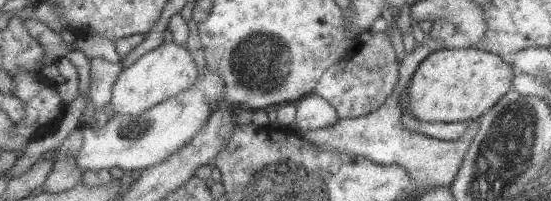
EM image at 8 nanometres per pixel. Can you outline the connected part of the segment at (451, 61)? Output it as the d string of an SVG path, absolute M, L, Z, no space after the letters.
M479 48L437 49L419 65L411 79L408 111L416 118L433 123L473 121L512 90L516 75L506 57Z

